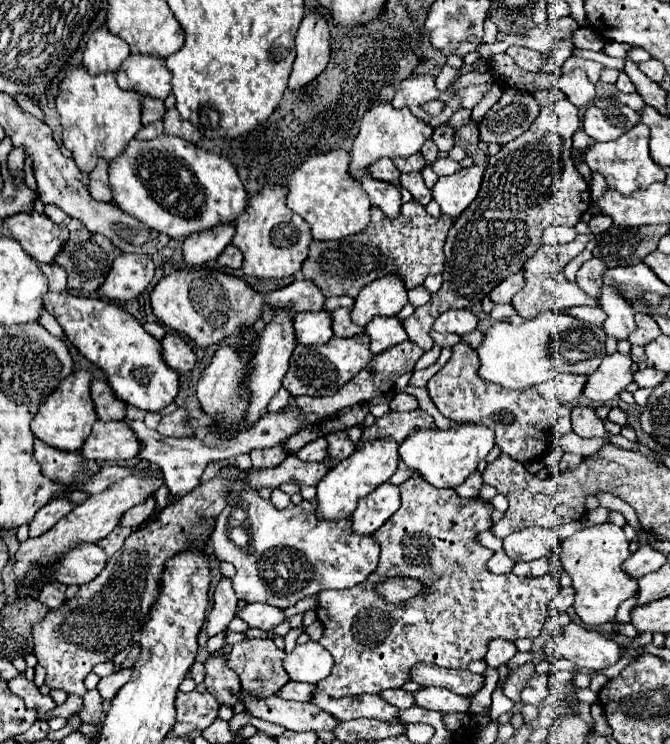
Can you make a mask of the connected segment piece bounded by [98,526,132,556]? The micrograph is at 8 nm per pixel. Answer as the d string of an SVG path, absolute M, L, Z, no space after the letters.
M118 526L118 528L114 528L104 540L98 540L98 546L102 546L102 548L106 550L106 554L112 556L116 550L122 548L124 540L126 540L130 534L132 534L132 528L122 528L122 526Z

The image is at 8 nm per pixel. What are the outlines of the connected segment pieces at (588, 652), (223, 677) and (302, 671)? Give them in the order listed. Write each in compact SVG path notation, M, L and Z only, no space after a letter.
M570 622L566 628L562 628L558 636L552 636L544 644L544 654L556 660L570 660L574 666L586 666L592 670L600 670L600 668L614 666L620 660L620 646L596 630L586 630L584 626Z
M210 654L204 666L206 666L206 676L204 676L206 690L218 702L236 706L236 696L232 696L232 692L240 688L240 678L236 676L234 670L230 670L228 660L222 654Z
M306 642L284 658L284 670L294 682L318 684L332 670L332 656L318 642Z

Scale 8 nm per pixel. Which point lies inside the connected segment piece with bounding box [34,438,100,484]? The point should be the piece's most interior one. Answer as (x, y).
(66, 467)

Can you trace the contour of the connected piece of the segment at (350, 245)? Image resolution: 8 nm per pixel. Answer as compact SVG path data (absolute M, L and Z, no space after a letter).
M416 200L402 204L396 218L388 218L378 206L372 206L372 220L366 230L334 242L314 242L302 264L302 274L306 280L312 280L324 296L346 294L356 298L366 284L386 276L388 272L396 272L406 282L406 288L416 288L426 276L444 270L442 246L452 222L454 220L448 214L442 214L440 218L430 216Z

